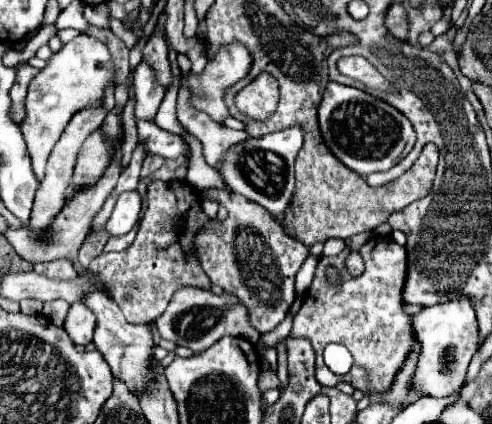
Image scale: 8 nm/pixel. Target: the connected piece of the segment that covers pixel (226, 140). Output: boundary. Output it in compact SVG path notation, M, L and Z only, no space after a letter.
M181 86L179 98L177 98L177 116L179 122L203 144L203 158L209 166L215 166L223 154L223 144L239 144L247 138L251 138L247 132L237 132L227 126L215 124L207 114L197 112L189 104L189 88Z

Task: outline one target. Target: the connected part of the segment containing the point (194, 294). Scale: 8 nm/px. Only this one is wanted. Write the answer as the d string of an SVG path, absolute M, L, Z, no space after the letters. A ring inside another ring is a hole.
M183 286L179 288L167 310L155 320L155 326L161 334L161 338L175 342L177 346L187 346L193 350L193 354L199 354L203 350L207 350L211 344L215 344L217 340L221 340L223 336L241 336L249 342L257 342L259 340L259 332L249 324L249 312L247 308L239 302L239 298L235 294L213 294L209 290L203 288L195 288L195 286Z

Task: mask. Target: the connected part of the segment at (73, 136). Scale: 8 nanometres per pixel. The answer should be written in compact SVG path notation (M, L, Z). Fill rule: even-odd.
M111 92L111 94L107 94L107 102L103 102L103 106L99 110L81 110L67 124L65 132L61 134L59 142L55 144L55 148L53 148L49 160L47 160L45 180L39 184L39 190L37 190L37 196L35 196L35 210L31 214L31 222L29 222L35 232L47 228L53 222L55 214L59 214L59 210L63 208L63 190L67 190L67 180L71 180L71 170L75 166L75 158L77 158L77 152L79 152L79 146L83 144L87 134L91 134L91 130L95 130L95 126L103 124L105 116L113 110L113 106L115 106L115 100L113 100L113 92Z

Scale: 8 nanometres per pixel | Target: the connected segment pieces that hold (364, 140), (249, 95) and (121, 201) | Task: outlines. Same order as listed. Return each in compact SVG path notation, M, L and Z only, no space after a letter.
M329 82L323 102L319 106L321 134L331 152L353 172L367 176L371 172L385 172L397 166L415 146L415 128L391 104L367 94L365 90Z
M259 74L235 98L237 108L255 120L269 118L275 112L277 102L279 102L279 86L275 84L275 78L271 78L269 74Z
M123 192L117 198L115 210L105 226L105 232L109 232L109 236L127 234L135 226L135 222L139 220L141 204L143 204L143 198L139 196L139 192Z

